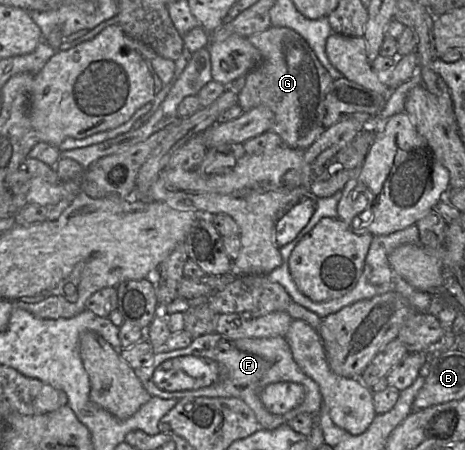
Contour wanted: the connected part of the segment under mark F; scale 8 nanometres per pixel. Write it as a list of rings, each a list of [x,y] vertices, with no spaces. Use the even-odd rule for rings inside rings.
[[[212,333],[208,335],[202,335],[192,340],[191,344],[184,348],[175,351],[157,351],[151,361],[151,363],[143,368],[135,370],[135,374],[141,382],[144,389],[148,392],[151,397],[157,397],[163,400],[182,400],[185,398],[199,398],[199,397],[207,397],[207,398],[238,398],[244,401],[254,412],[257,422],[259,424],[259,428],[265,430],[273,430],[282,425],[287,425],[287,423],[302,413],[307,413],[316,418],[316,423],[319,424],[317,420],[317,416],[322,408],[322,396],[320,389],[316,382],[314,382],[311,378],[309,378],[297,365],[294,361],[289,344],[287,343],[284,337],[271,337],[271,338],[247,338],[247,339],[230,339],[226,336]],[[184,356],[195,356],[206,358],[214,361],[219,368],[220,378],[214,383],[201,387],[195,390],[178,390],[175,392],[163,392],[156,387],[153,382],[153,374],[155,369],[164,363],[167,360],[184,357]],[[278,382],[293,382],[300,384],[304,389],[304,399],[301,404],[299,404],[294,409],[281,414],[275,415],[271,414],[266,410],[264,405],[261,402],[260,394],[262,390],[269,384],[278,383]]]

